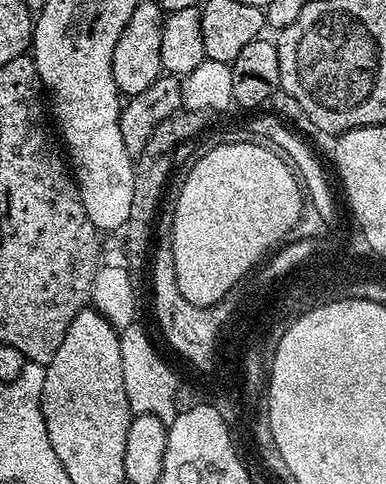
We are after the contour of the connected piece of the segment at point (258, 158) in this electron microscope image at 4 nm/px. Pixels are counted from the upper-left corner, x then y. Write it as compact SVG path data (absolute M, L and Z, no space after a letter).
M220 144L210 149L189 170L176 200L176 212L171 213L174 274L178 290L182 290L182 298L199 308L221 303L234 274L239 274L242 266L247 266L250 258L257 256L258 250L273 251L276 236L282 235L284 228L290 227L292 220L299 216L302 216L302 210L298 206L296 188L288 172L281 167L280 160L268 152L246 150L246 146L227 150Z

